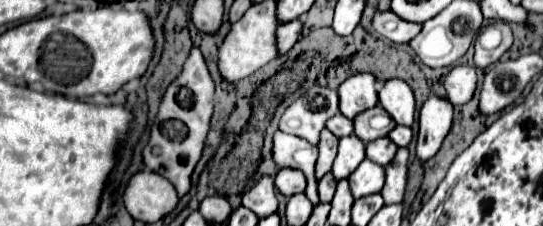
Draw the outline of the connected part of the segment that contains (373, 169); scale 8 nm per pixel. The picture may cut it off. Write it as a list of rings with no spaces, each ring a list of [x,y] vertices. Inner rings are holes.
[[[365,159],[357,171],[351,173],[349,177],[349,185],[351,185],[351,193],[355,195],[355,199],[373,195],[373,193],[381,193],[383,185],[385,185],[385,169],[369,159]]]

